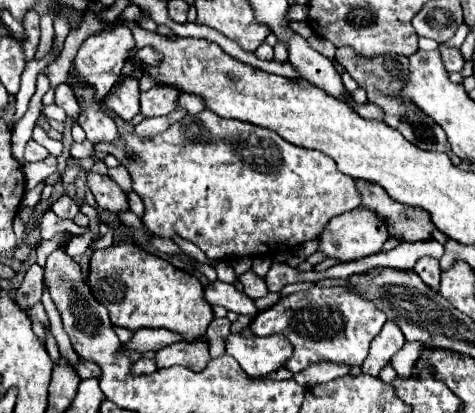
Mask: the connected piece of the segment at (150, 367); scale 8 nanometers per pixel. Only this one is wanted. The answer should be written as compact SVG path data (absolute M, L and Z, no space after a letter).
M140 358L138 362L132 364L132 376L142 376L142 374L152 374L156 372L156 364L152 358Z

